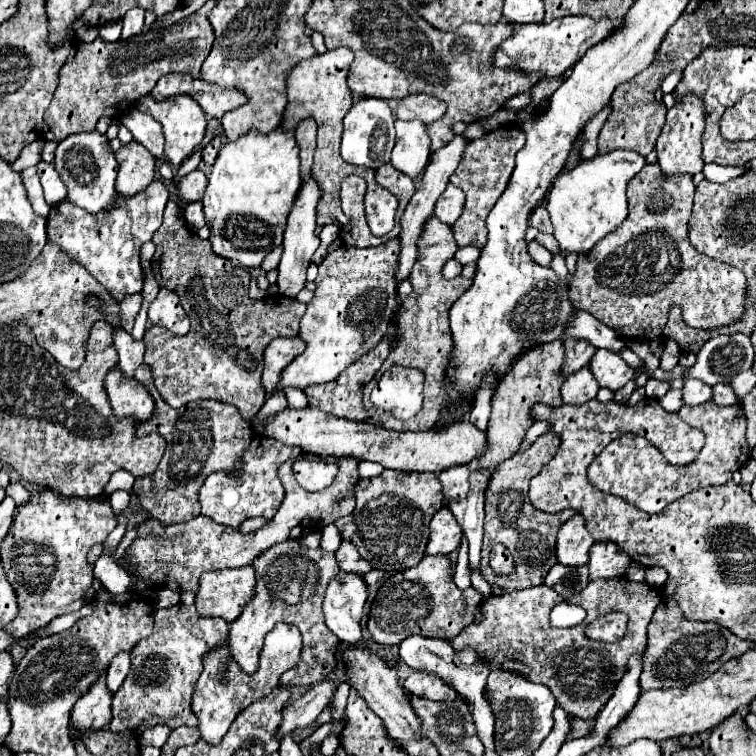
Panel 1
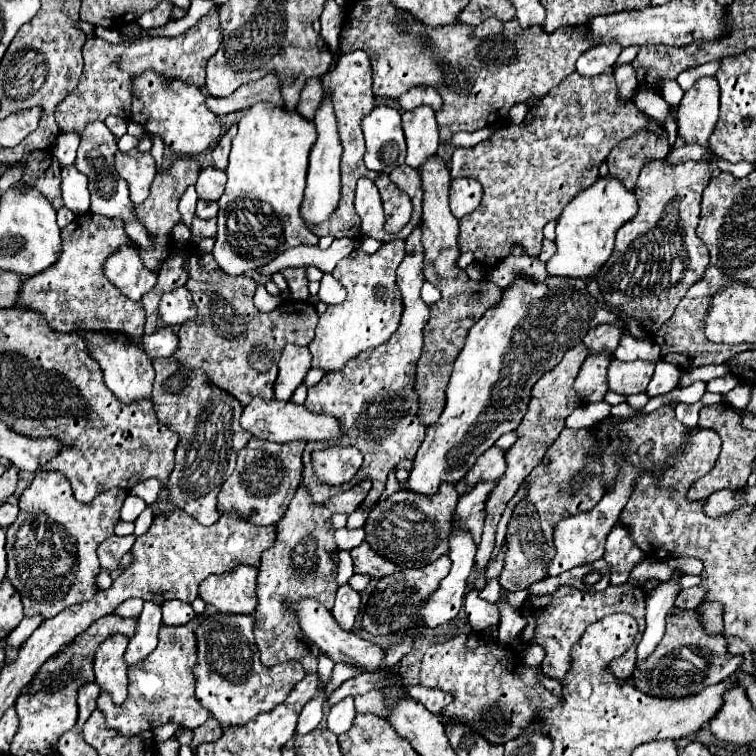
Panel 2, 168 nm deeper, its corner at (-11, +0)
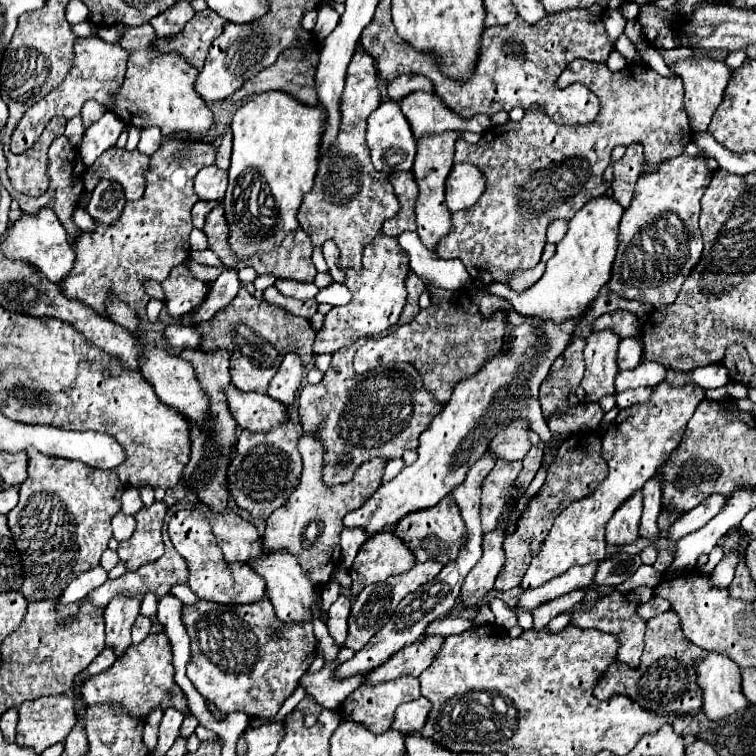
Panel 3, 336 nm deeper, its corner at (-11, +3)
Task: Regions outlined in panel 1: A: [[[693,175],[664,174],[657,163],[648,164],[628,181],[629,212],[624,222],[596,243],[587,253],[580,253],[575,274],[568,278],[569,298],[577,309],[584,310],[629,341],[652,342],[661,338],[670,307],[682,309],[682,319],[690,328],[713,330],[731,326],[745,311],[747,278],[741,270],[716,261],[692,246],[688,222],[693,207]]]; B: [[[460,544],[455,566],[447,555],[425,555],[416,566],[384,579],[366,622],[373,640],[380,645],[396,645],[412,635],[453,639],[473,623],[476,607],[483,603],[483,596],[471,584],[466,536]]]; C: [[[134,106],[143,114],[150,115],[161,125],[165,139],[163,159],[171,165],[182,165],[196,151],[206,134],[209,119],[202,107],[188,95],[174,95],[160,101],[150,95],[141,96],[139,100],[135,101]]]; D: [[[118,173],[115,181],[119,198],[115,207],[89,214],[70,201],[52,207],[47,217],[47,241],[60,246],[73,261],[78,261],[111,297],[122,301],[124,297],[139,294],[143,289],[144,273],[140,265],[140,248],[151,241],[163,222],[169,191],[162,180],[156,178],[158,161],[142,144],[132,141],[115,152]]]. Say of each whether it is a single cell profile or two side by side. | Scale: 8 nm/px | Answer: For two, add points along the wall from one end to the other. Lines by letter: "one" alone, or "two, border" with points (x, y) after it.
A: one
B: two, border (454, 566), (452, 568), (452, 579), (455, 585), (461, 589), (471, 587)
C: one
D: two, border (156, 178), (135, 194), (130, 196), (119, 195)

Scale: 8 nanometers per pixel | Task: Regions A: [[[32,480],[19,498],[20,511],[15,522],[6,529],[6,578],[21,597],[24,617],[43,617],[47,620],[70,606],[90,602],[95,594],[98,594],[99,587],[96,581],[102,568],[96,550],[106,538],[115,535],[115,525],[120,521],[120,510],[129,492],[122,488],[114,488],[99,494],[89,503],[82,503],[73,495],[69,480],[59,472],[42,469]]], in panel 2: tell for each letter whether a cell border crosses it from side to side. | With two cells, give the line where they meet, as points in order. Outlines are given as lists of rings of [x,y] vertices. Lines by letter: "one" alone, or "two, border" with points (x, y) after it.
A: one

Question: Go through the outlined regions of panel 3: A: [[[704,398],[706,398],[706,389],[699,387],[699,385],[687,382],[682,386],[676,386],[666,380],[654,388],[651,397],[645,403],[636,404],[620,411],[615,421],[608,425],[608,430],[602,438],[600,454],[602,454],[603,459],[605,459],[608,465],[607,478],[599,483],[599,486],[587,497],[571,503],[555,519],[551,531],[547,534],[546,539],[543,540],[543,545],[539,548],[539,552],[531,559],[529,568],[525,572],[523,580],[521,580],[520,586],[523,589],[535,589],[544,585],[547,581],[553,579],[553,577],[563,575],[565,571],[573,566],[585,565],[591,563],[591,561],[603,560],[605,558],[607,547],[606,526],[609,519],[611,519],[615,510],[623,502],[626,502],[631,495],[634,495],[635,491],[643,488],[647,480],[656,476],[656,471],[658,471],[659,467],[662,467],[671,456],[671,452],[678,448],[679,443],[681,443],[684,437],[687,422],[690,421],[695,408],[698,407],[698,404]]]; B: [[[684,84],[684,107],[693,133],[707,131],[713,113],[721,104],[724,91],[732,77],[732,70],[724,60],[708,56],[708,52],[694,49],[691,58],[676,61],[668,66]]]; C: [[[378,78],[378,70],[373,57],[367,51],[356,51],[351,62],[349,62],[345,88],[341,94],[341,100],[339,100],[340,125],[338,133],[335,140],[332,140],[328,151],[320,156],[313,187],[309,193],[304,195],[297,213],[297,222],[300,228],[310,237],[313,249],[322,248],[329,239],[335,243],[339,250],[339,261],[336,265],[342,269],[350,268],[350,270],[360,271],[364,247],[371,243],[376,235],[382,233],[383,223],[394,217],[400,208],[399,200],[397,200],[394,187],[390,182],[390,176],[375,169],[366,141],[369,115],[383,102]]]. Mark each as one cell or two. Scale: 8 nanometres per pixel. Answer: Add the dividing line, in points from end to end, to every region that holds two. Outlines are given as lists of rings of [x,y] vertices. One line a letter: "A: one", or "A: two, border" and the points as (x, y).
A: one
B: one
C: one

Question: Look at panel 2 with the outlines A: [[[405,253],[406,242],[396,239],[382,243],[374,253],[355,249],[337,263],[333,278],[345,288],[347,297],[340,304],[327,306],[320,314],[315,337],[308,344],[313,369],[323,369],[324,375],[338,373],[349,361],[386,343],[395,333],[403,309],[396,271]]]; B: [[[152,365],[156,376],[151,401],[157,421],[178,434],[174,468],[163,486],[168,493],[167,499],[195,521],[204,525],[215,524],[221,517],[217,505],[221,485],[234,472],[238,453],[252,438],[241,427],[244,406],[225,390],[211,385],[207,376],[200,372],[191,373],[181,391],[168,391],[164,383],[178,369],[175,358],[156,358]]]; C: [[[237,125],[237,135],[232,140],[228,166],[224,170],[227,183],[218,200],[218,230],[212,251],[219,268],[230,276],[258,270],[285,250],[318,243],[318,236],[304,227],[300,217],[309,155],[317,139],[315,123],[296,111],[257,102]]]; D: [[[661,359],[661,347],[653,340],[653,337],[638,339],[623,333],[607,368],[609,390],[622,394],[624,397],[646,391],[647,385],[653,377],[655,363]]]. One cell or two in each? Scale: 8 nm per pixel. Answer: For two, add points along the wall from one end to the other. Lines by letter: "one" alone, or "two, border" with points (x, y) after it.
A: one
B: one
C: one
D: two, border (612, 357), (623, 361), (644, 359), (654, 363)

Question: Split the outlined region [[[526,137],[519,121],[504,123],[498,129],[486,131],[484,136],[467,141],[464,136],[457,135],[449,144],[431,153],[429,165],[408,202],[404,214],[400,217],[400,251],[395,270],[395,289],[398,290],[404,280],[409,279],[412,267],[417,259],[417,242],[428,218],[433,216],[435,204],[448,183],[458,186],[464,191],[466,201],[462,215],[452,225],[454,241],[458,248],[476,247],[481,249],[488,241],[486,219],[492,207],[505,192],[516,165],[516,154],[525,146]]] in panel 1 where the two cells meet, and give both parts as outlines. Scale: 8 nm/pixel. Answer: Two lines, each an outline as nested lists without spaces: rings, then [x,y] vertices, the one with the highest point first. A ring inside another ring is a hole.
[[[519,121],[504,123],[498,129],[486,131],[484,136],[467,141],[463,158],[450,176],[449,183],[464,191],[466,201],[462,215],[452,225],[454,241],[458,248],[476,247],[481,249],[488,241],[486,219],[492,207],[505,192],[516,165],[516,154],[525,146],[526,137]]]
[[[457,135],[449,144],[442,147],[434,153],[431,153],[431,159],[429,165],[425,167],[425,172],[420,180],[420,185],[417,190],[415,190],[412,199],[408,202],[404,214],[400,217],[401,229],[400,230],[400,251],[398,254],[397,268],[395,270],[395,289],[398,290],[400,284],[404,280],[409,279],[412,267],[416,263],[417,259],[417,242],[422,234],[422,229],[424,229],[424,224],[427,222],[428,218],[433,216],[435,204],[444,190],[446,190],[446,185],[449,183],[450,176],[458,167],[460,159],[463,158],[464,149],[467,145],[467,140],[464,136]]]

